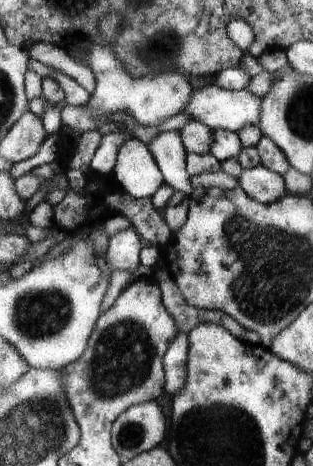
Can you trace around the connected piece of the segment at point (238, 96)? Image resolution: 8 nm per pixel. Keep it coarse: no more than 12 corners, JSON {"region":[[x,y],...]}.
{"region":[[217,86],[192,89],[184,110],[211,130],[260,126],[262,98]]}

